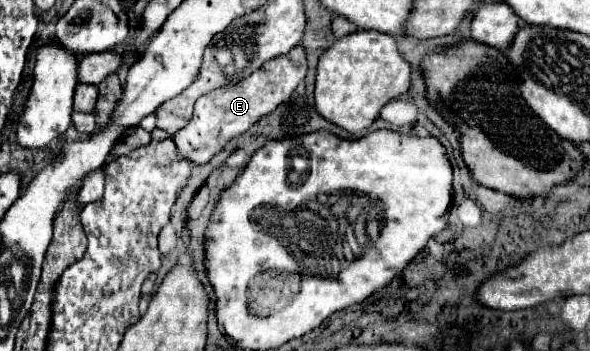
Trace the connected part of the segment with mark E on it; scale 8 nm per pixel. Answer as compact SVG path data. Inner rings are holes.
M301 45L293 47L285 55L277 55L265 63L257 73L253 71L249 77L239 81L237 85L229 85L223 89L215 89L195 103L195 111L191 121L173 137L177 151L183 159L193 163L207 163L213 155L217 155L229 139L247 131L253 123L257 123L263 115L269 115L275 107L279 107L295 87L305 79L307 73L307 55Z

